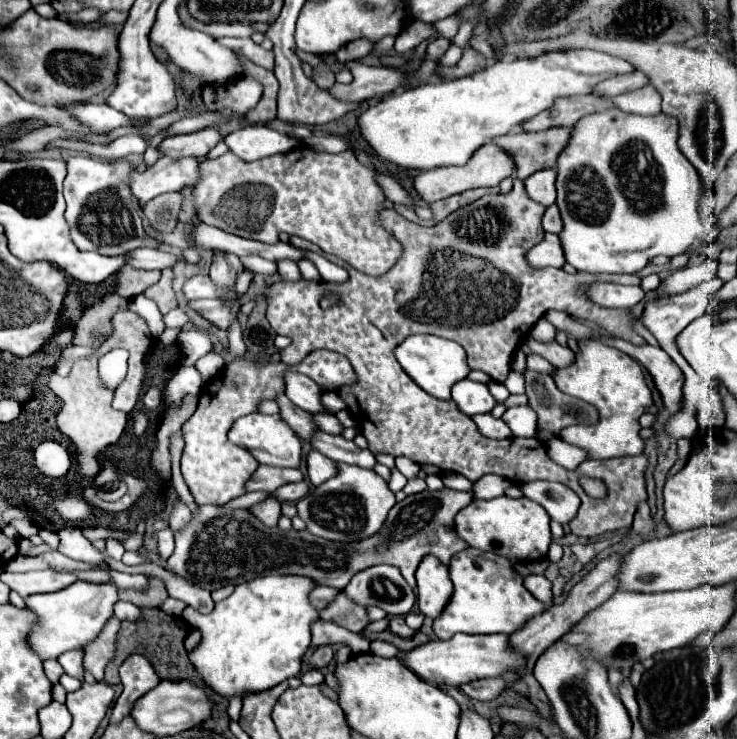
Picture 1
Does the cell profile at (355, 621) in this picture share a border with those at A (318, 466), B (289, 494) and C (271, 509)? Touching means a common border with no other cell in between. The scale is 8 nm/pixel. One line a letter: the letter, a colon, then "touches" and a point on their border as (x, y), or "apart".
A: apart
B: apart
C: apart

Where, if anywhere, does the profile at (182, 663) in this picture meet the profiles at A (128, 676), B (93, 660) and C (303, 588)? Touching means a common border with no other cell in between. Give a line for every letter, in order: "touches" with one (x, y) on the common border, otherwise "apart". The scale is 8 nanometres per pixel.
A: touches (146, 658)
B: touches (115, 650)
C: touches (191, 662)

